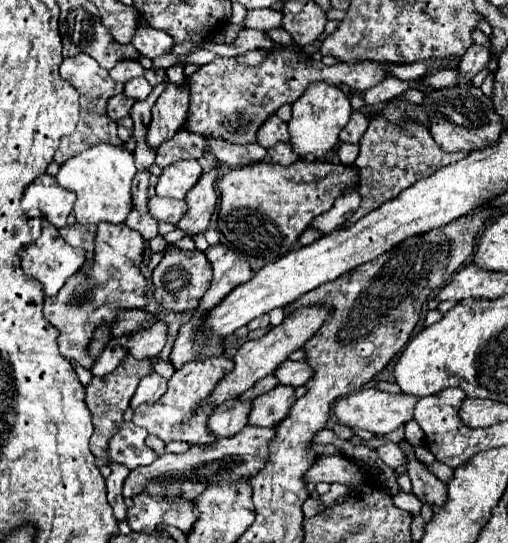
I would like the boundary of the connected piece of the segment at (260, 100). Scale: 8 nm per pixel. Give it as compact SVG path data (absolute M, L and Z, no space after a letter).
M289 50L269 52L269 56L259 66L243 66L233 58L215 58L189 76L191 106L185 128L203 136L215 136L235 144L249 144L255 142L255 134L267 116L275 114L283 104L293 104L311 82L343 82L351 86L351 90L369 90L389 76L391 66L393 64L371 60L353 66L345 62L327 66L313 58L301 58Z

